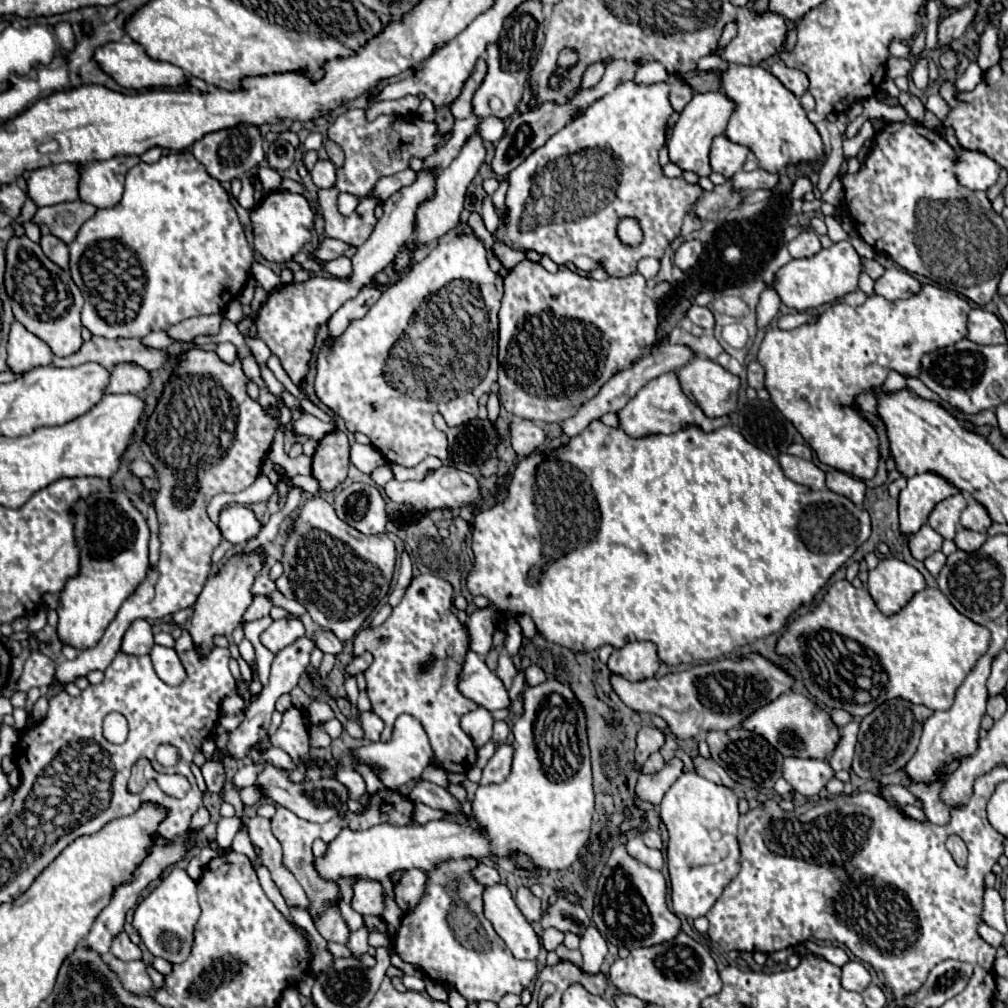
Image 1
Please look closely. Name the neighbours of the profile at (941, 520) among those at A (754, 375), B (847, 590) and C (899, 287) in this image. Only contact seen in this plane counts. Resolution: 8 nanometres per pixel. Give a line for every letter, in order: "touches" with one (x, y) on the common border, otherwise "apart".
A: apart
B: apart
C: apart

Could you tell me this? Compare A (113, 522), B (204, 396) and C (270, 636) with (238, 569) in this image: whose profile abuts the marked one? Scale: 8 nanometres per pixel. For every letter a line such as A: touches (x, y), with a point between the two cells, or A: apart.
A: apart
B: touches (203, 587)
C: apart

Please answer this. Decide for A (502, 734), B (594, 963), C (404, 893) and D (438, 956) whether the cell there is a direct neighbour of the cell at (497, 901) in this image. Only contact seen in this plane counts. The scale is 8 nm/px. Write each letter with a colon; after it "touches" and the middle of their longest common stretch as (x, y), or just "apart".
A: apart
B: apart
C: apart
D: touches (498, 934)

